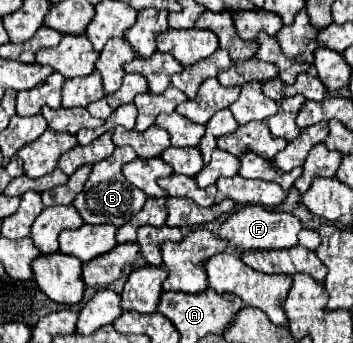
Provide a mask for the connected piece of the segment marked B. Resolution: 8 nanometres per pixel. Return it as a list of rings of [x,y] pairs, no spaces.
[[[116,147],[116,151],[108,159],[102,159],[100,163],[94,165],[84,191],[72,203],[78,209],[84,223],[90,223],[90,225],[112,223],[116,227],[122,227],[132,219],[132,215],[136,215],[142,209],[142,205],[148,197],[140,189],[132,187],[122,175],[122,165],[126,165],[134,159],[136,159],[136,153],[132,151],[132,147]]]

